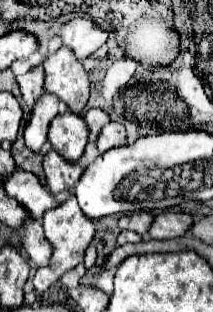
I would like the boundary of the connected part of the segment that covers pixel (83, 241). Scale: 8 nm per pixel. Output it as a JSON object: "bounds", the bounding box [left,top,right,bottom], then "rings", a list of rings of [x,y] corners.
{"bounds":[33,195,95,293],"rings":[[[69,195],[59,207],[55,209],[49,209],[43,217],[43,227],[45,227],[45,237],[49,239],[49,243],[53,243],[55,251],[53,251],[53,259],[49,263],[49,267],[41,267],[37,269],[35,277],[33,277],[33,285],[39,293],[47,291],[55,281],[61,279],[61,275],[73,267],[77,267],[83,257],[85,257],[85,249],[87,245],[93,241],[93,235],[95,235],[95,225],[93,221],[83,215],[81,207],[77,205],[77,197],[75,195]]]}

